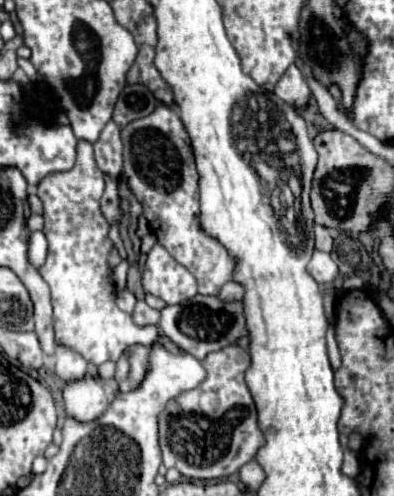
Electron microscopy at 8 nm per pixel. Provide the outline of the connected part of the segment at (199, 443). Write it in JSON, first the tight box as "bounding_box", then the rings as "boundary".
{"bounding_box":[159,344,263,480],"boundary":[[[227,344],[223,350],[207,354],[201,362],[207,370],[207,378],[193,390],[187,390],[167,402],[163,414],[159,414],[159,446],[163,452],[163,464],[167,468],[177,468],[187,478],[209,480],[231,476],[239,472],[243,464],[255,458],[257,450],[263,446],[263,432],[257,426],[257,410],[251,392],[245,384],[245,370],[249,368],[249,354],[239,344]]]}

